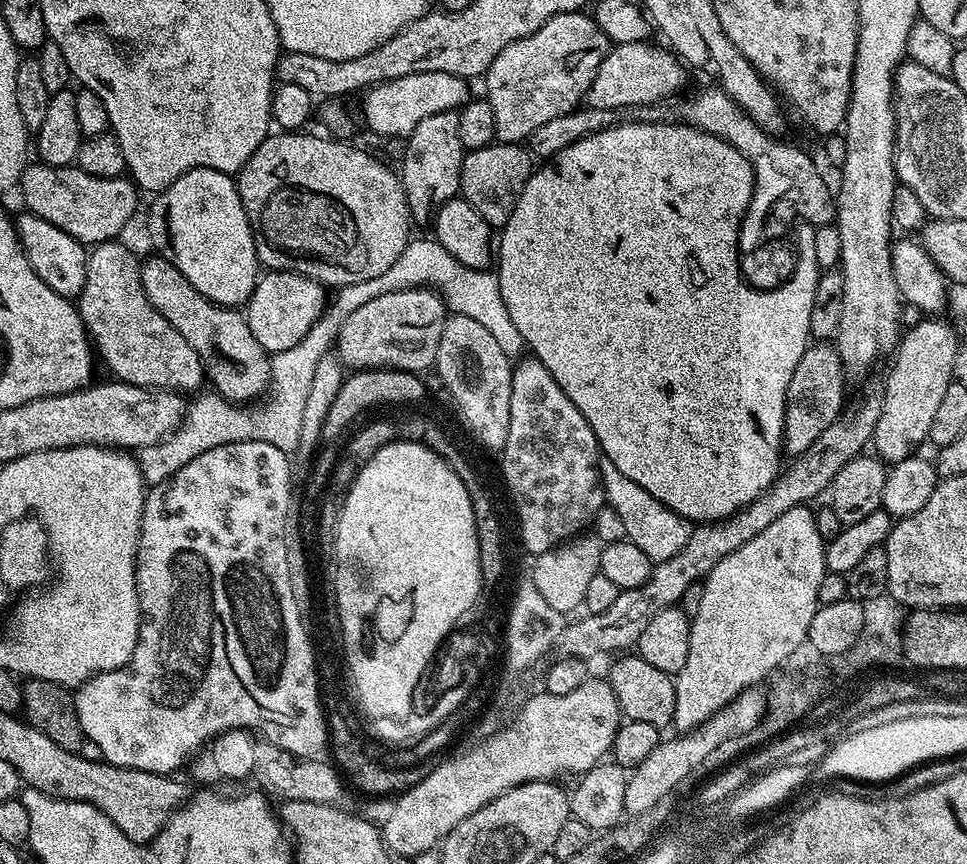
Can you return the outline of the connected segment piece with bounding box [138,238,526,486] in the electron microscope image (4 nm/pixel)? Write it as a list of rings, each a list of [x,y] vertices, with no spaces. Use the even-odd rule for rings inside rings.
[[[435,238],[416,239],[409,239],[406,250],[398,254],[398,262],[394,262],[386,274],[378,274],[378,278],[366,278],[366,282],[343,285],[333,300],[331,297],[320,321],[308,331],[302,342],[298,342],[298,346],[292,348],[290,358],[272,360],[270,387],[261,408],[251,412],[248,409],[251,407],[225,400],[219,394],[200,396],[193,404],[191,401],[187,405],[183,423],[167,440],[139,449],[140,472],[144,476],[145,485],[160,484],[171,478],[182,466],[186,466],[186,462],[198,458],[198,454],[206,454],[206,450],[214,450],[214,446],[237,444],[239,440],[261,440],[270,446],[278,446],[278,450],[283,452],[295,453],[300,447],[303,407],[306,406],[306,397],[314,379],[314,369],[324,356],[329,355],[346,318],[350,318],[358,306],[366,306],[370,298],[427,286],[440,292],[449,313],[474,318],[474,322],[479,322],[492,335],[494,342],[502,346],[509,358],[519,357],[526,345],[518,326],[514,326],[514,321],[510,318],[510,310],[506,310],[506,302],[502,302],[499,275],[488,268],[462,266],[462,262],[455,260]]]

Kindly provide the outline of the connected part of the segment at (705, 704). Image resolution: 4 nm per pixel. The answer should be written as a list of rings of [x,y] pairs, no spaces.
[[[801,506],[799,508],[791,508],[782,513],[778,518],[774,518],[774,522],[770,522],[770,526],[766,526],[766,530],[762,530],[762,534],[758,534],[758,538],[750,538],[750,542],[746,542],[746,546],[738,546],[738,550],[734,550],[734,554],[726,554],[726,558],[722,558],[722,562],[718,562],[718,566],[714,566],[714,570],[703,581],[704,593],[702,594],[702,604],[698,609],[698,614],[691,619],[692,629],[690,630],[690,650],[686,658],[686,666],[682,666],[680,672],[675,673],[676,682],[676,701],[674,702],[674,718],[672,724],[677,733],[683,734],[699,728],[705,724],[711,716],[718,710],[722,710],[735,696],[749,691],[759,680],[764,680],[779,664],[784,664],[788,659],[795,657],[801,646],[808,639],[808,631],[810,630],[810,618],[814,618],[816,609],[821,603],[820,587],[824,584],[824,576],[826,577],[826,569],[824,567],[824,546],[825,537],[820,537],[820,528],[816,525],[816,516],[811,512],[811,507]]]

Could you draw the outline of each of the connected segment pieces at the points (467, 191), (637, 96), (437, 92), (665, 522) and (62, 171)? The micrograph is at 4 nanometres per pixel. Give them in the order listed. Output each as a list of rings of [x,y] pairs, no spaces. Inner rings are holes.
[[[493,142],[484,148],[465,151],[460,171],[459,195],[482,214],[493,229],[503,229],[505,222],[514,214],[514,206],[534,171],[534,157],[527,147],[520,144]]]
[[[630,42],[609,47],[586,97],[587,107],[615,113],[616,108],[644,108],[659,100],[668,100],[684,84],[685,65],[667,47],[653,42]]]
[[[441,72],[406,74],[406,78],[376,84],[363,93],[364,120],[368,123],[369,130],[380,136],[406,138],[414,130],[414,126],[422,122],[422,118],[463,108],[470,99],[468,84],[465,77]]]
[[[607,462],[601,463],[600,475],[604,482],[606,504],[617,512],[618,517],[622,518],[627,540],[634,542],[634,546],[638,546],[642,554],[646,554],[654,562],[659,562],[674,558],[674,554],[678,554],[678,550],[686,546],[692,528],[683,516],[676,515],[665,504],[655,503],[651,494],[642,490],[638,482],[630,482],[630,478],[626,478],[626,474],[618,470],[618,466]]]
[[[32,162],[25,167],[23,174],[20,175],[18,192],[24,195],[23,207],[27,211],[33,212],[38,218],[46,218],[46,222],[54,222],[58,230],[66,230],[66,234],[70,234],[78,243],[85,246],[115,241],[120,236],[119,232],[131,222],[132,215],[135,214],[136,207],[142,199],[135,183],[124,176],[112,176],[107,180],[101,176],[86,174],[75,166],[59,168],[43,162]]]

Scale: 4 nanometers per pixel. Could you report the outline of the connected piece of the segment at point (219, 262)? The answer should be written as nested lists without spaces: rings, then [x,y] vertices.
[[[195,168],[179,176],[153,200],[156,201],[148,216],[148,232],[152,235],[153,246],[168,259],[167,263],[179,270],[190,282],[190,286],[194,286],[196,292],[201,292],[213,304],[247,305],[262,265],[256,256],[254,234],[236,189],[235,179],[229,173],[213,168]]]

